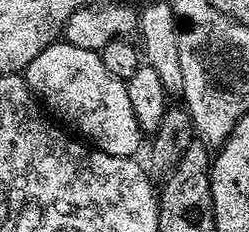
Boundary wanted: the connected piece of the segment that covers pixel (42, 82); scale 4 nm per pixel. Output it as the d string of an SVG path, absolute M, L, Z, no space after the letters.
M66 41L50 43L41 49L41 53L37 53L37 57L33 57L33 61L29 61L25 78L27 86L48 112L58 116L68 128L76 127L71 129L100 151L131 157L136 154L139 142L142 139L144 142L144 132L139 129L133 105L129 105L126 82L113 77L113 73L105 69L99 52L81 49Z

